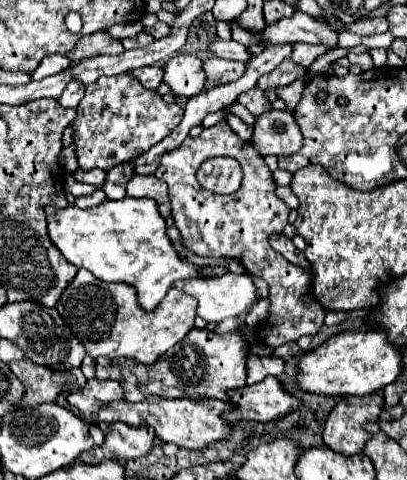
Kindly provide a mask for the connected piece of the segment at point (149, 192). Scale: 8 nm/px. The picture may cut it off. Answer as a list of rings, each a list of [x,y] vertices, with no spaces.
[[[134,176],[128,182],[128,196],[152,198],[152,200],[156,200],[156,206],[158,206],[158,212],[162,214],[162,218],[170,216],[168,186],[162,180],[158,180],[156,176]]]

